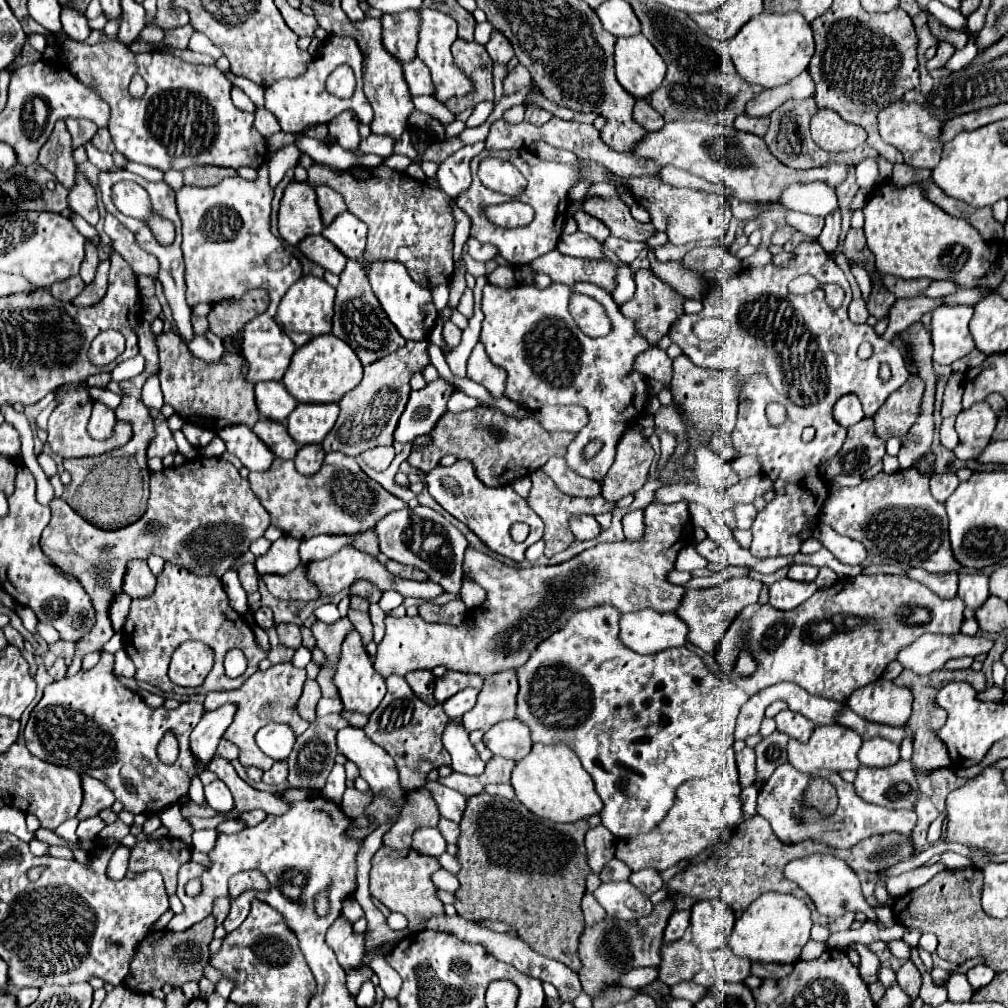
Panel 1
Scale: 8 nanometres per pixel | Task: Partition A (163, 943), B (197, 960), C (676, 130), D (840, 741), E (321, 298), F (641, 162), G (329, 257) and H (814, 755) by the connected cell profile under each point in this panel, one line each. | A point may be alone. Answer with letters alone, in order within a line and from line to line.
A B
C F
D H
E
G

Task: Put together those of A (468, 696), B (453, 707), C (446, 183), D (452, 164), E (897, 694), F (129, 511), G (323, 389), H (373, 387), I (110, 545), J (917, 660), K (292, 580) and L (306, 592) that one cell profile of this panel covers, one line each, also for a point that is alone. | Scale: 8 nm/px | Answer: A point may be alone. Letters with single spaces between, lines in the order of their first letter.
A B
C D
E
F
G
H
I
J
K L

